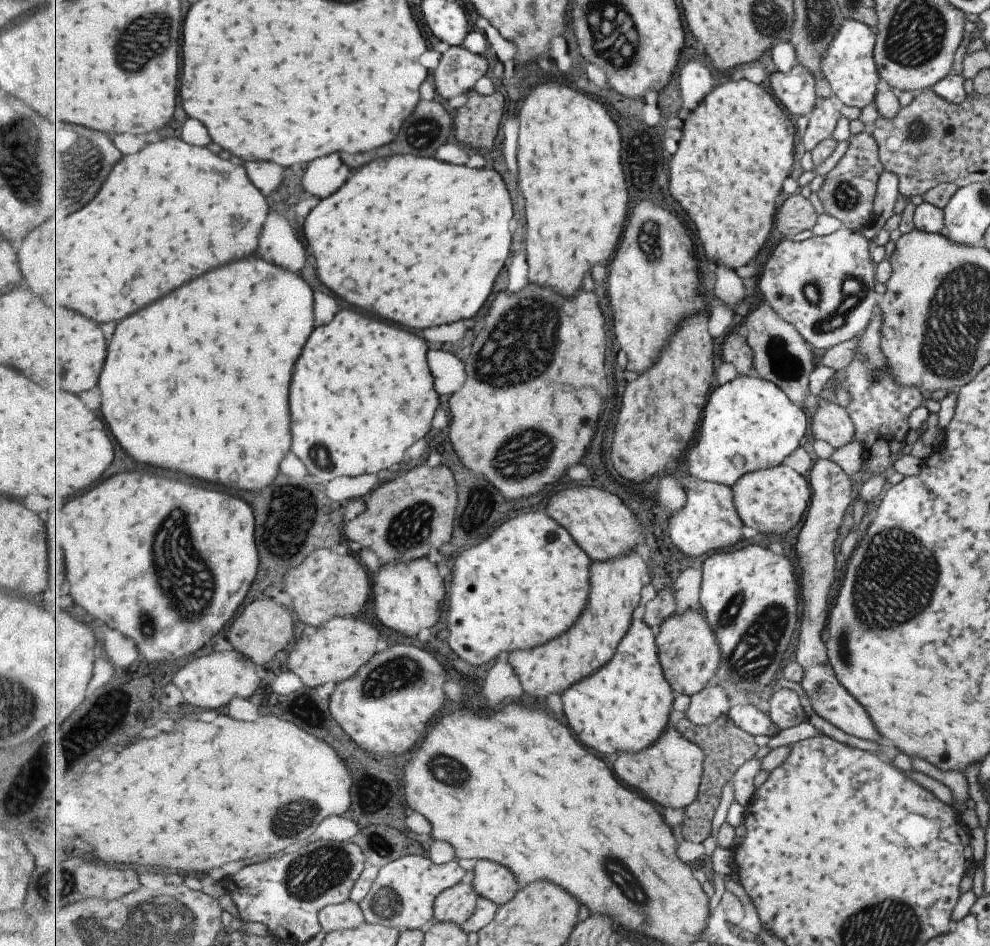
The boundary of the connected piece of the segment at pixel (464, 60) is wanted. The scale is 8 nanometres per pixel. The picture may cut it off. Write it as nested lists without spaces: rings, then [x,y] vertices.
[[[452,46],[442,54],[440,65],[434,70],[436,91],[446,99],[468,94],[489,72],[489,62],[466,48]]]

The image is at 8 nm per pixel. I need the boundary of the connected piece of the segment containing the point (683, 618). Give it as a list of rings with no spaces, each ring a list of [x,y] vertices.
[[[703,608],[687,611],[684,615],[676,614],[667,619],[657,631],[656,643],[665,676],[678,694],[692,697],[703,691],[716,678],[720,664],[723,663],[719,637],[704,615]]]

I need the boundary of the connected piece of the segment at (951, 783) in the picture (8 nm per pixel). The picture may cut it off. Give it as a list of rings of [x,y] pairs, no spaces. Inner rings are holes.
[[[910,756],[909,759],[912,770],[917,769],[918,773],[923,773],[948,787],[951,794],[951,802],[955,802],[952,807],[958,813],[966,809],[968,786],[962,772],[957,772],[957,770],[939,770],[939,768],[931,766],[929,762],[925,762],[922,758],[917,758],[917,756]]]

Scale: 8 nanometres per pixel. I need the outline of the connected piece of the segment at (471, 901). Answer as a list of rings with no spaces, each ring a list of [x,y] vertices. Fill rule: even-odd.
[[[470,878],[463,880],[436,900],[434,921],[463,926],[475,914],[479,898]]]

